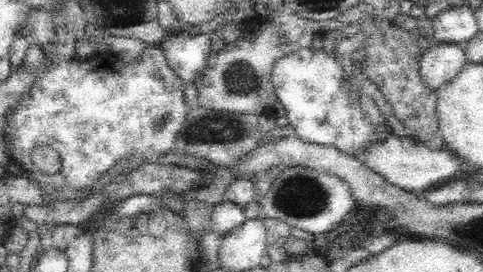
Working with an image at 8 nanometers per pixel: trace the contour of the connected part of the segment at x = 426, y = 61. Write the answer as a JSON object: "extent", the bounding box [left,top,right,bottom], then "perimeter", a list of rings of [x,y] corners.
{"extent":[418,42,466,91],"perimeter":[[[438,42],[421,55],[418,70],[421,82],[436,91],[453,80],[466,63],[463,45]]]}

